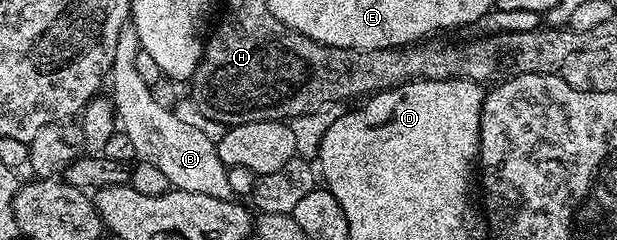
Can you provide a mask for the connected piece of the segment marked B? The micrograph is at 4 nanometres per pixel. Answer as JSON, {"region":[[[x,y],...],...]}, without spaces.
{"region":[[[125,27],[117,39],[117,51],[113,55],[109,74],[110,100],[117,110],[117,121],[122,131],[129,135],[138,156],[152,161],[169,179],[172,187],[185,191],[197,191],[197,195],[213,195],[213,199],[228,199],[232,196],[231,185],[227,182],[228,166],[221,163],[215,150],[215,142],[197,131],[197,127],[188,127],[182,119],[177,119],[174,108],[162,105],[155,98],[156,90],[141,79],[137,71],[137,55],[141,52],[137,31],[134,27]]]}

